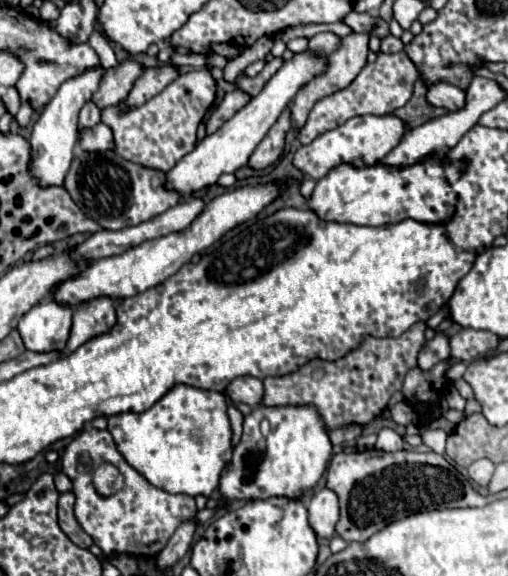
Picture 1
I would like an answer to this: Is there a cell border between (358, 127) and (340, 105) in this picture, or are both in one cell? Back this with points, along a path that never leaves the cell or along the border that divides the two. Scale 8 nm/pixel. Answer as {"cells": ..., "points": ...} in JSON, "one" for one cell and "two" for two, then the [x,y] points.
{"cells":"two","points":[[302,145],[312,143],[322,134],[335,130],[338,126],[342,126],[342,124],[345,124],[352,118],[365,115],[385,116],[393,114]]}

